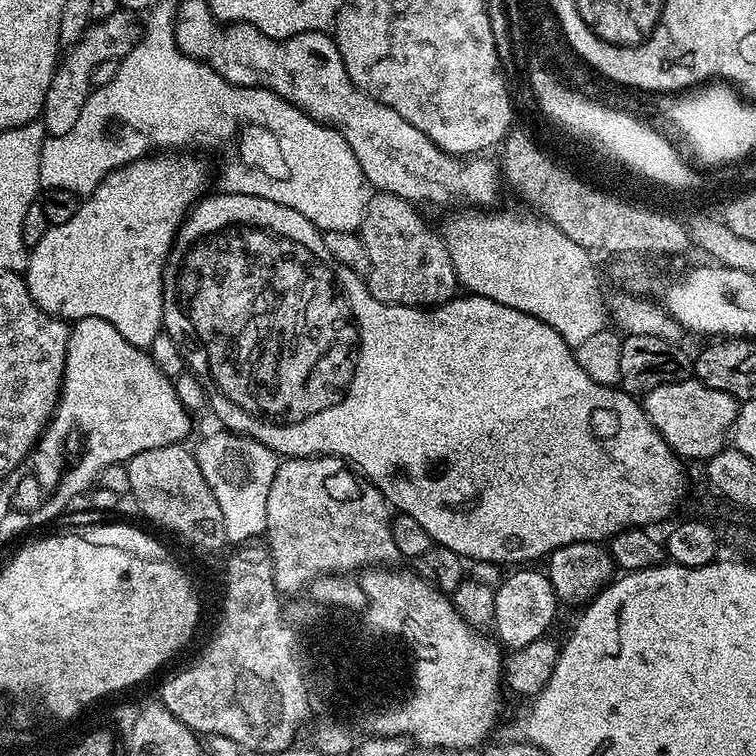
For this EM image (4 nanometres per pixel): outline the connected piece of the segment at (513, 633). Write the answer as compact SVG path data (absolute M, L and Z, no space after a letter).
M524 566L503 577L495 585L494 612L491 623L496 626L494 636L505 649L515 650L530 646L530 642L541 639L556 616L558 601L552 583L543 571L535 572L535 567Z

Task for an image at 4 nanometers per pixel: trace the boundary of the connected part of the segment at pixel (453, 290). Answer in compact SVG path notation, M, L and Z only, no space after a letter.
M376 192L366 206L358 234L370 254L366 283L370 294L383 304L429 309L445 304L458 292L450 250L443 235L420 217L421 209L389 192Z

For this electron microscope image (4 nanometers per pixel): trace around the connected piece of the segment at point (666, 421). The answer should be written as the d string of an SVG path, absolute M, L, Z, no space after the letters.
M695 378L657 386L642 397L642 403L654 430L662 434L677 456L688 462L707 462L711 456L721 452L738 415L738 402L734 397L722 390L714 390Z

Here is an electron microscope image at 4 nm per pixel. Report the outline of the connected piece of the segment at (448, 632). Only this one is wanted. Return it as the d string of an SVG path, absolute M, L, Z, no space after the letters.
M372 568L372 576L364 580L364 589L372 601L372 626L413 640L418 655L428 662L420 662L420 671L414 672L416 700L398 710L395 718L388 723L388 731L395 735L408 736L422 748L476 748L491 734L492 727L496 724L496 715L500 712L500 684L502 688L505 659L501 645L491 635L483 636L483 631L469 624L445 593L425 582L415 571L392 571L396 570Z

